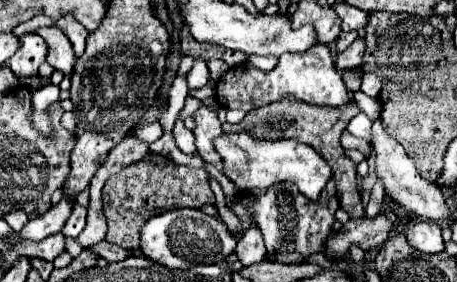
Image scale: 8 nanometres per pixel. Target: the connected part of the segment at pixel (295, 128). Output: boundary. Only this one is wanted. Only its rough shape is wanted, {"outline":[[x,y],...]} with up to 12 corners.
{"outline":[[295,96],[251,110],[223,132],[295,138],[333,170],[341,208],[365,216],[355,164],[339,144],[355,100],[311,106]]}

